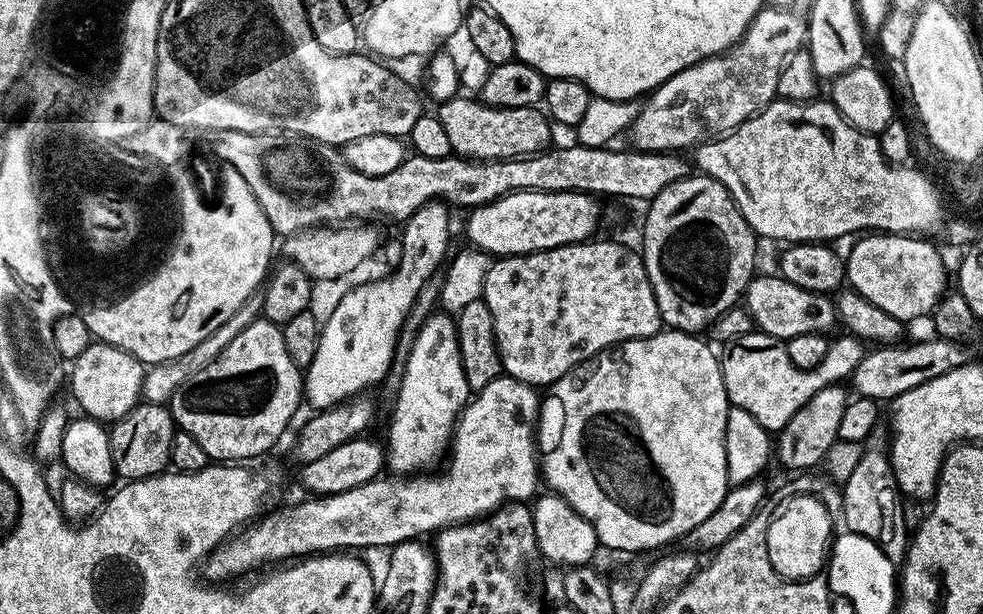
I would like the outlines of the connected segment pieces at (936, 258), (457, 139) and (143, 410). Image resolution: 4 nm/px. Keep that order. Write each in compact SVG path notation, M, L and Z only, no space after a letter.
M864 234L857 240L860 241L846 252L846 280L851 291L866 298L874 306L878 306L878 310L886 310L886 314L894 314L894 318L898 318L901 322L916 320L924 315L927 317L935 312L949 284L944 260L940 257L939 250L928 241L931 239L917 238L912 234Z
M457 94L439 105L438 115L450 138L453 153L470 160L510 160L530 156L545 151L552 136L553 125L549 117L536 106L492 108L479 99L467 100L463 94Z
M141 402L130 409L124 417L111 425L108 433L116 476L122 478L121 481L131 482L160 475L169 467L170 442L174 442L177 430L171 407Z

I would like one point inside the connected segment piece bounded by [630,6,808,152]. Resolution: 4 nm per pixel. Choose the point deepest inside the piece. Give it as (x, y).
(710, 99)

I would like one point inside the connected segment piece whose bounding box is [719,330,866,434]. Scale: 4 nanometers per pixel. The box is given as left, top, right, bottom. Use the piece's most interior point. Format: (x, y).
(759, 378)

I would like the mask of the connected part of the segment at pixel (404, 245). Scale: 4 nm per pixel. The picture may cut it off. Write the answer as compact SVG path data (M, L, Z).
M432 201L430 203L423 204L409 220L405 221L403 225L403 232L400 232L401 248L398 251L395 266L390 270L392 271L386 278L378 278L364 284L360 284L348 292L344 293L332 312L329 314L327 320L323 321L320 330L318 350L315 351L314 361L311 366L306 369L306 373L302 382L302 390L305 399L312 404L312 408L319 410L321 408L330 408L335 404L343 403L347 399L351 399L355 395L359 395L362 391L365 391L366 387L375 381L380 381L388 372L392 358L394 356L394 348L396 346L396 340L398 334L402 328L402 324L405 322L412 306L415 304L418 294L423 290L424 286L429 282L430 278L435 274L436 270L445 263L447 256L449 255L448 246L450 244L450 218L448 216L449 207L443 201Z

